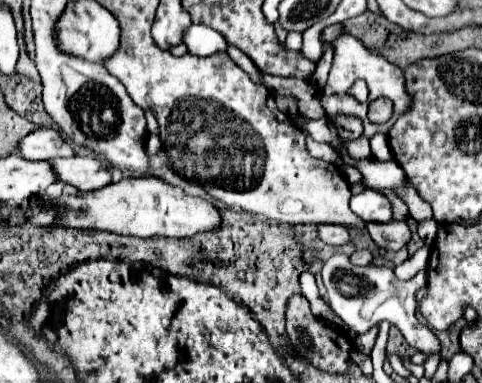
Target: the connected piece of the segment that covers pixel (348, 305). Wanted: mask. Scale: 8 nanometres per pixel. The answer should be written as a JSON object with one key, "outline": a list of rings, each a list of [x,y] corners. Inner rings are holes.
{"outline":[[[346,254],[330,256],[322,266],[322,280],[328,290],[326,302],[344,320],[344,324],[356,334],[368,332],[374,324],[386,320],[394,324],[406,338],[406,342],[426,354],[440,352],[440,342],[428,326],[422,326],[416,318],[416,292],[426,284],[426,272],[418,272],[410,280],[398,280],[394,270],[386,266],[354,266]]]}

